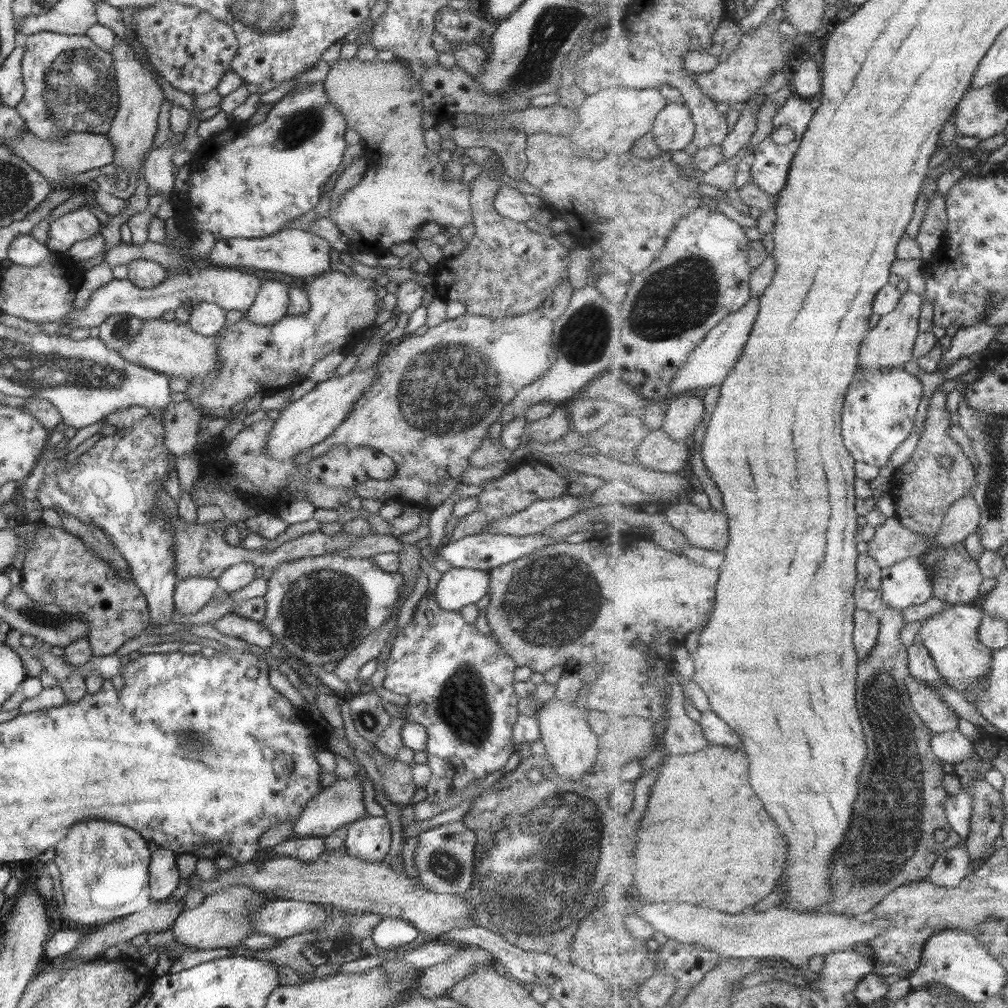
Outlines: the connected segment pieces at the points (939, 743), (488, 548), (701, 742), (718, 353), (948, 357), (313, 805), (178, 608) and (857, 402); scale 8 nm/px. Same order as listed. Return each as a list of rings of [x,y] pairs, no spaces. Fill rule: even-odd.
[[[959,730],[935,733],[932,736],[933,752],[940,757],[945,764],[950,765],[967,760],[969,756],[974,756],[975,742],[967,739],[965,734]]]
[[[485,532],[477,533],[474,535],[467,535],[463,538],[457,540],[445,540],[441,545],[436,549],[435,556],[439,557],[441,560],[449,562],[451,568],[458,567],[458,568],[471,568],[475,570],[481,570],[488,572],[489,570],[496,568],[497,566],[511,563],[515,560],[519,560],[519,558],[525,557],[540,548],[543,548],[547,545],[553,545],[559,542],[555,542],[553,539],[548,539],[544,537],[541,533],[537,534],[530,534],[527,536],[522,537],[515,537],[502,534],[489,534]]]
[[[667,673],[666,680],[668,680],[670,688],[672,688],[672,701],[670,702],[671,717],[668,719],[665,733],[659,739],[660,742],[657,747],[664,752],[665,757],[667,755],[693,754],[694,752],[705,750],[711,743],[707,740],[703,732],[703,727],[687,716],[685,708],[683,708],[683,699],[685,696],[683,696],[683,688],[681,688],[679,680],[672,673]]]
[[[752,298],[743,308],[730,314],[709,332],[673,379],[671,396],[699,394],[711,386],[720,387],[730,377],[752,334],[760,311],[760,298]]]
[[[981,322],[957,330],[952,337],[950,348],[942,355],[942,362],[950,366],[965,356],[983,352],[993,342],[993,336],[999,332],[999,328],[1003,328],[1004,325],[1006,324],[993,325]]]
[[[355,775],[351,777],[343,776],[343,778],[337,779],[329,787],[321,788],[319,794],[308,802],[308,805],[303,809],[299,818],[292,824],[291,836],[297,838],[317,837],[323,839],[329,836],[336,828],[361,819],[364,813],[361,786],[357,778]]]
[[[193,577],[185,580],[176,580],[173,592],[175,614],[197,613],[218,590],[216,579]]]
[[[859,367],[845,394],[841,414],[843,446],[849,450],[856,462],[880,469],[891,460],[893,452],[914,431],[915,416],[919,412],[918,399],[923,396],[921,386],[920,380],[905,370],[866,373]]]

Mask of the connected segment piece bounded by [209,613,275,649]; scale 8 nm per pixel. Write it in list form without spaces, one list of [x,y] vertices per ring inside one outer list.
[[[226,614],[215,623],[209,623],[209,626],[215,628],[217,632],[225,634],[225,636],[233,636],[237,640],[243,640],[246,644],[255,645],[262,649],[273,648],[275,645],[273,636],[267,632],[264,626],[241,617],[240,614]]]

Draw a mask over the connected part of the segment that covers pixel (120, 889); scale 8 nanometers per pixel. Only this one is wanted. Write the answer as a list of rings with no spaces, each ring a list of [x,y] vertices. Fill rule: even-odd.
[[[94,818],[74,824],[67,836],[56,843],[52,860],[60,876],[63,920],[71,920],[86,935],[112,920],[143,911],[151,902],[147,847],[137,832],[120,824]]]

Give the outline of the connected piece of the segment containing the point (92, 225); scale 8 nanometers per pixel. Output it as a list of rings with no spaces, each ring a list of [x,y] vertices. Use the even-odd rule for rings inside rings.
[[[82,206],[49,223],[48,239],[44,245],[50,251],[65,253],[72,244],[100,235],[99,225],[91,210]]]

